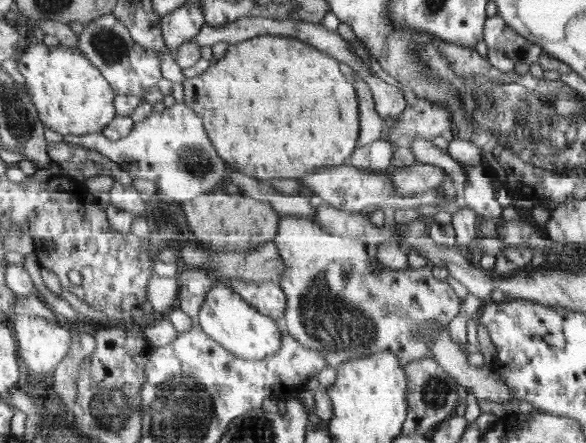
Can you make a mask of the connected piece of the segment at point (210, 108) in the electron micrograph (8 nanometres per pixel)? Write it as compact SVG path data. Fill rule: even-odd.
M266 34L229 44L222 58L201 74L186 78L182 88L183 104L204 119L206 135L218 149L218 155L244 175L298 180L321 168L345 165L357 149L361 112L355 83L340 71L336 58L308 42Z

